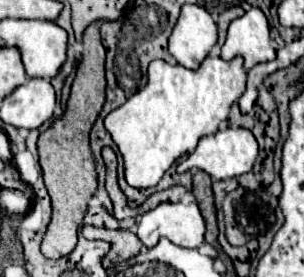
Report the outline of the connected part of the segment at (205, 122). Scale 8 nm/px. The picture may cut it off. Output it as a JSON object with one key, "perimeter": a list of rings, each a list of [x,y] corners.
{"perimeter":[[[207,55],[195,71],[153,59],[147,71],[147,85],[103,119],[123,157],[127,183],[135,189],[155,187],[181,155],[191,153],[201,137],[219,129],[219,123],[229,115],[229,107],[243,95],[245,79],[241,57],[223,61]]]}

